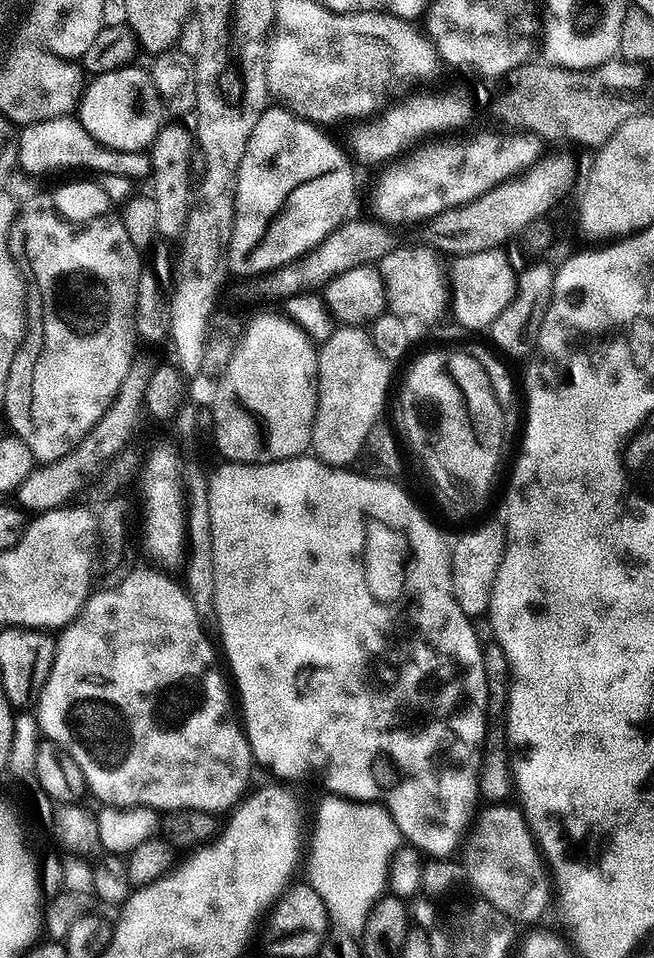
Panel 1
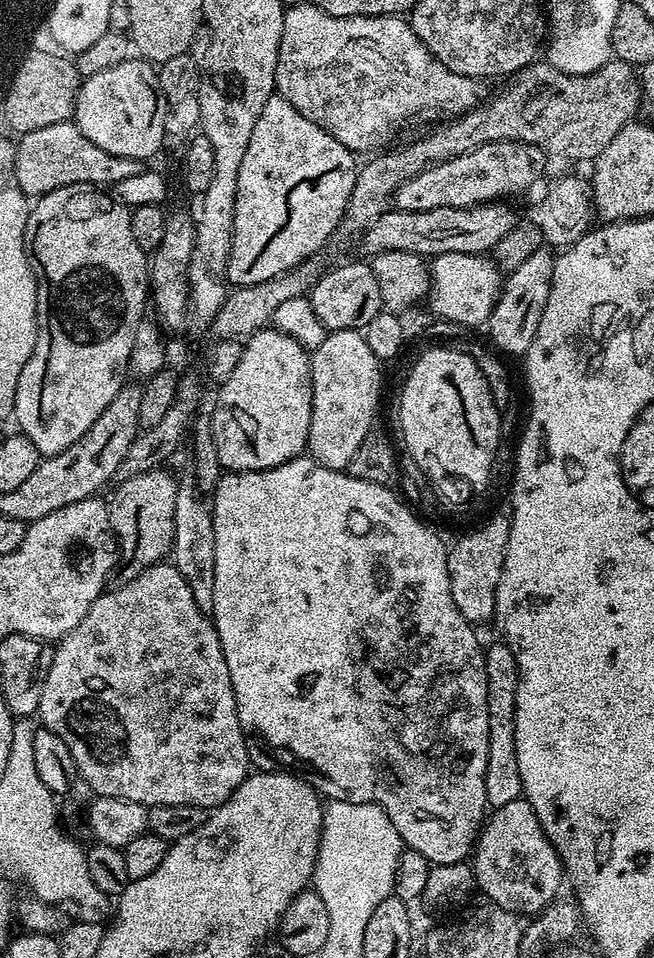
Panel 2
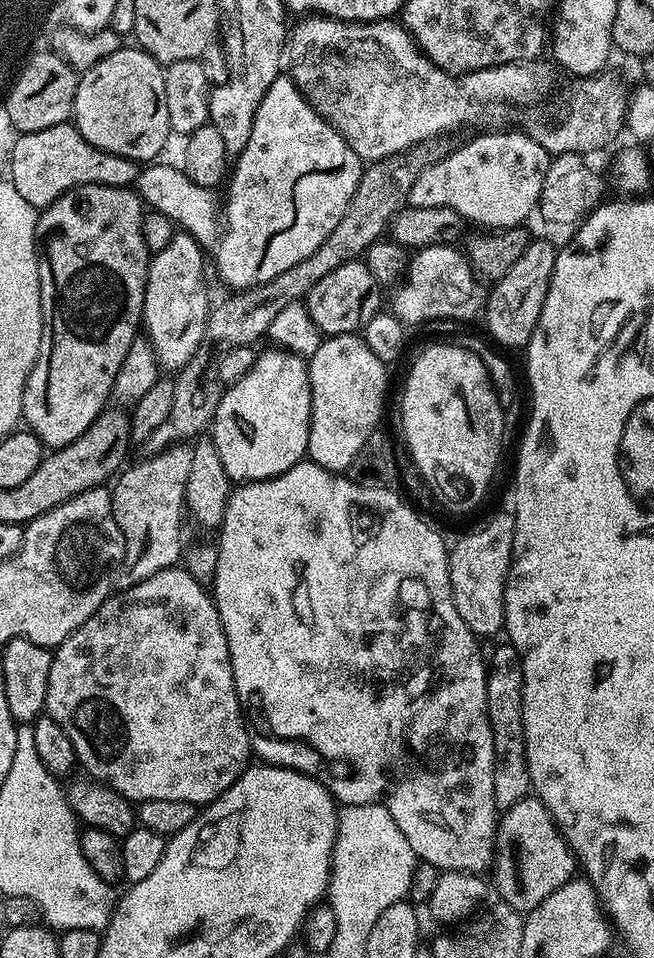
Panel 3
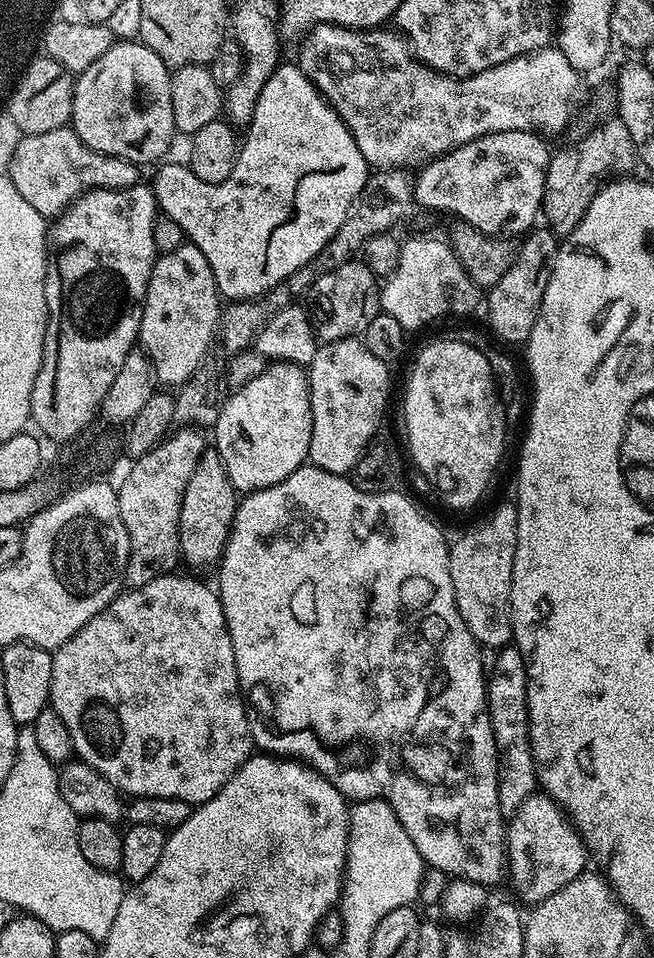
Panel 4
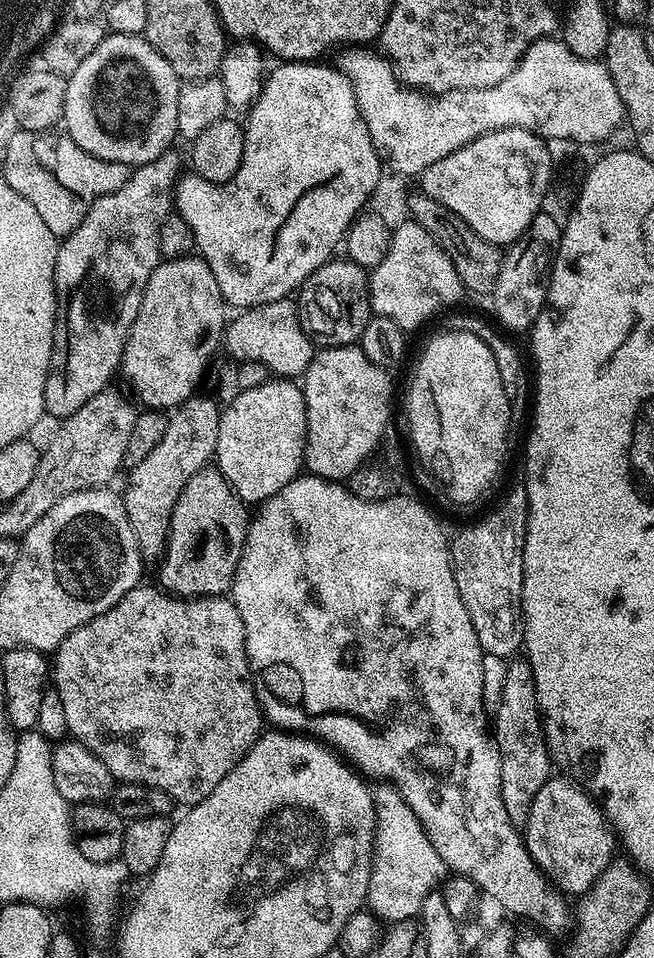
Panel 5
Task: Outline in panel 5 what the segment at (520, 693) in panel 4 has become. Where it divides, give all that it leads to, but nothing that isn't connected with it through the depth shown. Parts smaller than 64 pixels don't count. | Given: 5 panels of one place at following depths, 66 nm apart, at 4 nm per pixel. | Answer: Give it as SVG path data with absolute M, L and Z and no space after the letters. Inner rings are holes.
M512 658L507 661L506 678L503 679L501 698L494 707L494 739L500 755L500 777L502 778L502 806L506 806L506 814L510 822L522 826L528 821L530 806L542 790L542 786L550 779L550 770L554 765L548 755L548 745L544 742L544 725L540 714L540 703L536 697L534 686L534 670L527 659Z

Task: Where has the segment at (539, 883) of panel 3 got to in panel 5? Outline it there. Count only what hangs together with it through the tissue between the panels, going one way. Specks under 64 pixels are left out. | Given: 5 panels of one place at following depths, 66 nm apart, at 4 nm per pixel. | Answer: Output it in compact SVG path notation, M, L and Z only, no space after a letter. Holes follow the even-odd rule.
M550 778L538 790L528 821L522 825L522 839L530 858L561 892L583 894L612 863L612 847L617 847L618 840L601 805L579 783L568 780Z

